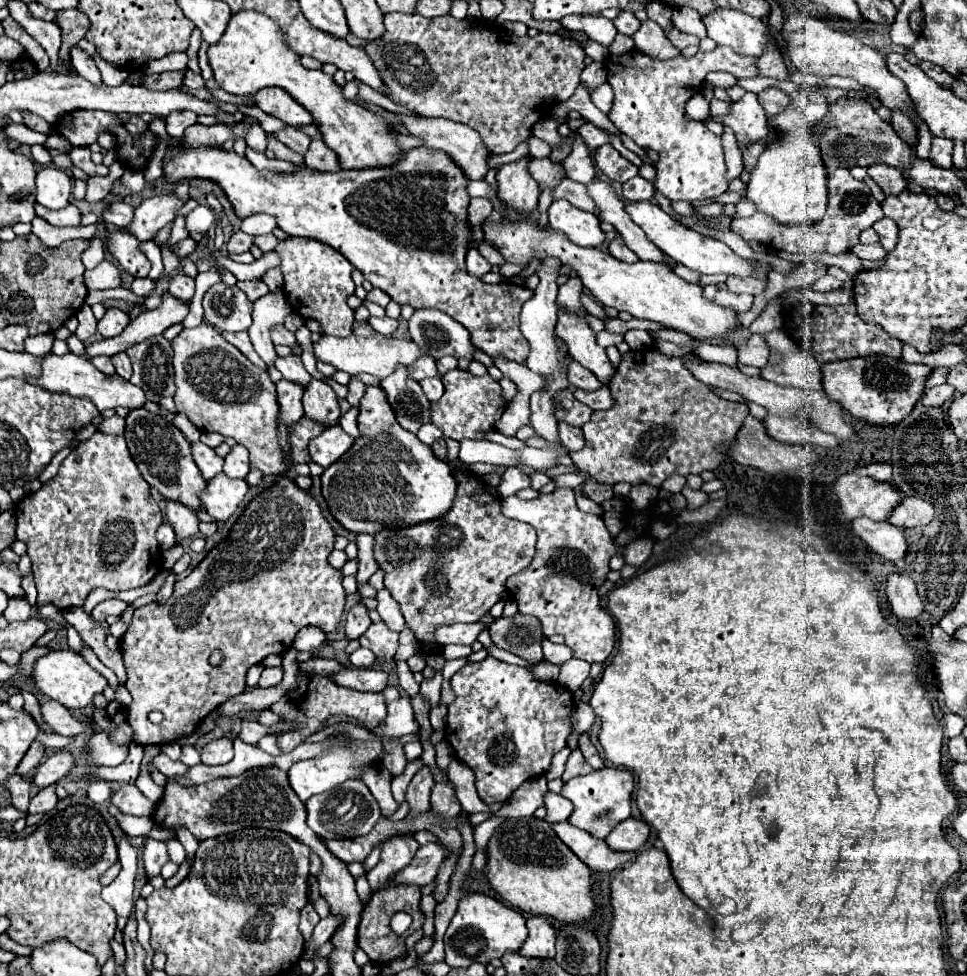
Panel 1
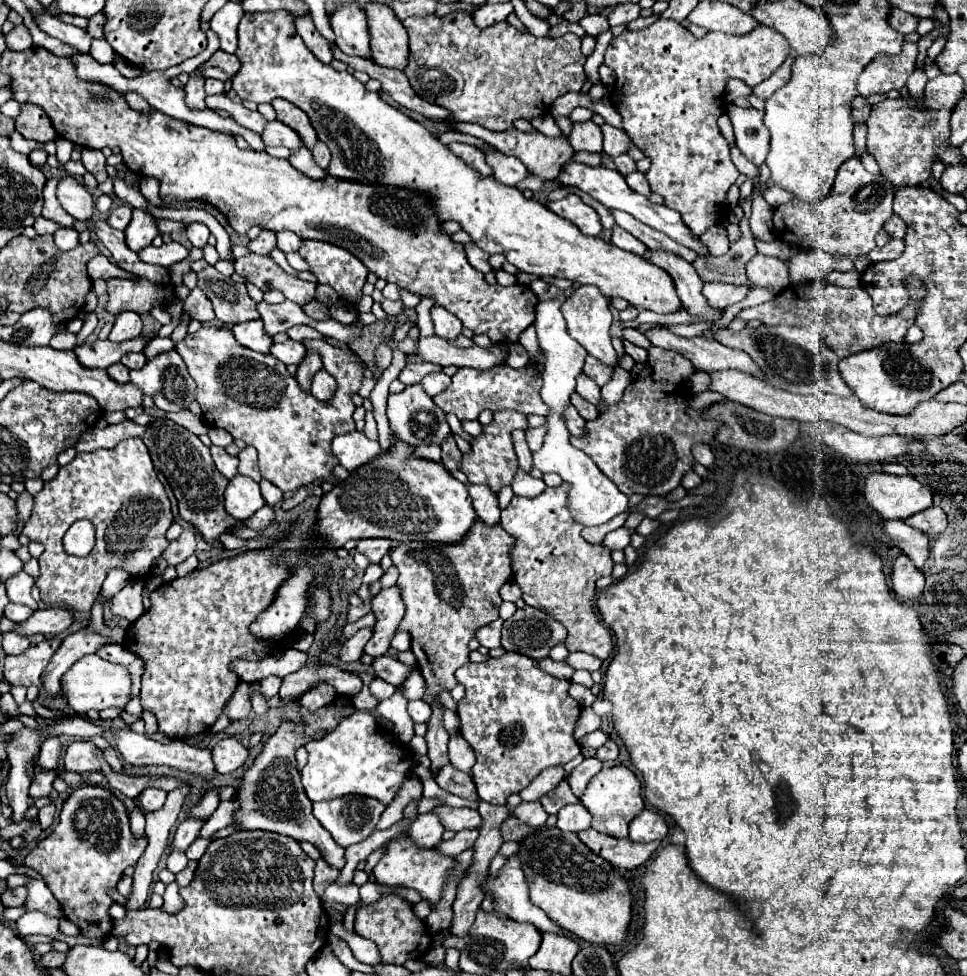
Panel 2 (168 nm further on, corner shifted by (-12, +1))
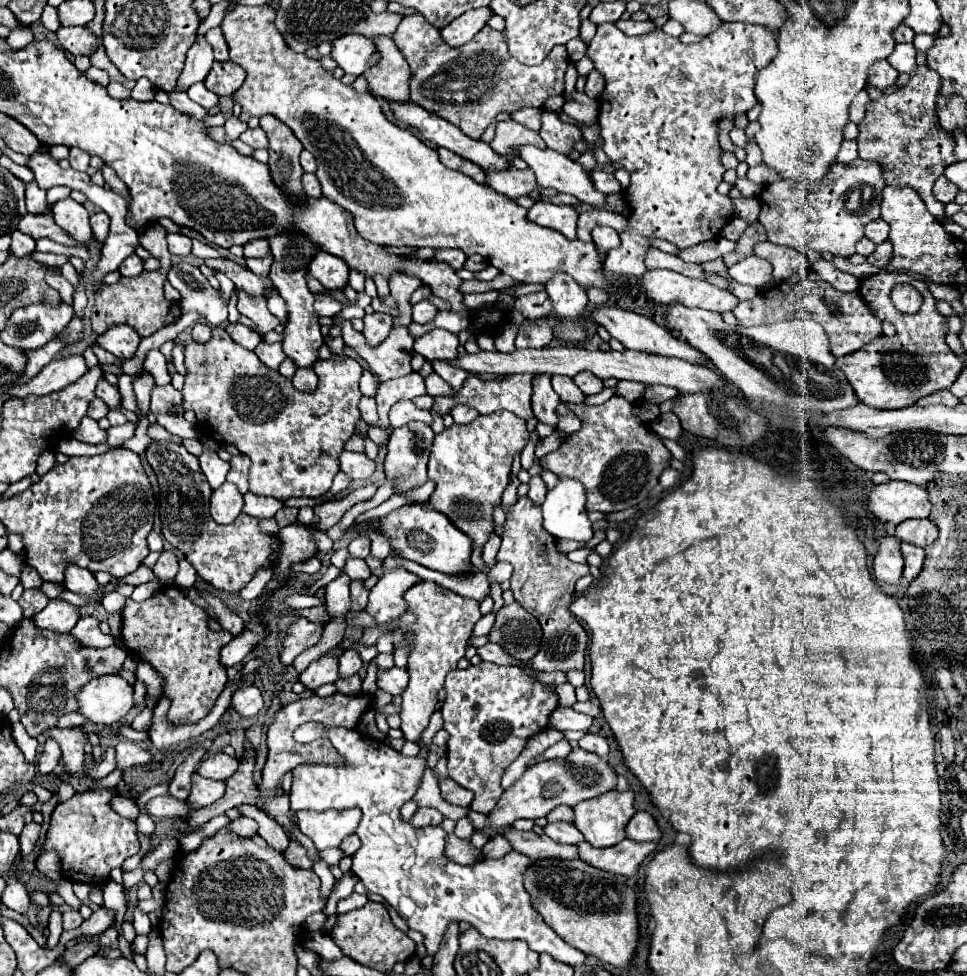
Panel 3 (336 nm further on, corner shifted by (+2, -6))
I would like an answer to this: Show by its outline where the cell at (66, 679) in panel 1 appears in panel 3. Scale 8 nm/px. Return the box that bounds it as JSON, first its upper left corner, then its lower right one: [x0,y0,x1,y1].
[74,675,132,725]

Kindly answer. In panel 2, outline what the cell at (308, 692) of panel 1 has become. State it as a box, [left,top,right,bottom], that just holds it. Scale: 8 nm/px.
[370,678,396,700]

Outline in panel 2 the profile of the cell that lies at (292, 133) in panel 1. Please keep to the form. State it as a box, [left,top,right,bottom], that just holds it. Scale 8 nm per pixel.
[260,120,302,150]

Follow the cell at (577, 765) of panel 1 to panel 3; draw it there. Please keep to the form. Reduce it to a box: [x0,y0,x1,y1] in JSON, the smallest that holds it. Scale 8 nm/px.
[548,805,574,821]

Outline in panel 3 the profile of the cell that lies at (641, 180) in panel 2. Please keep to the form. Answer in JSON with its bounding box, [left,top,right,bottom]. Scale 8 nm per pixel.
[590,171,622,195]

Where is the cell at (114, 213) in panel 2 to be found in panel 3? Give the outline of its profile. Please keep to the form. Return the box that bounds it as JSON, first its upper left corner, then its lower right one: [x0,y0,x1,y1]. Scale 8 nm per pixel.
[90,213,110,243]

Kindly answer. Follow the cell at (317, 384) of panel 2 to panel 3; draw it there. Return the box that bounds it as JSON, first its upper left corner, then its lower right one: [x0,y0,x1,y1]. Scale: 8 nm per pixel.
[292,367,318,393]

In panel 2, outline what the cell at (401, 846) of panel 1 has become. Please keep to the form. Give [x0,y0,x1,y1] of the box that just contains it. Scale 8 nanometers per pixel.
[410,812,444,846]

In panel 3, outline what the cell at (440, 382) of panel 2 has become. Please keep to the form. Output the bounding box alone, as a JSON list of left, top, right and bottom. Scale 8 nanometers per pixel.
[376,373,426,429]

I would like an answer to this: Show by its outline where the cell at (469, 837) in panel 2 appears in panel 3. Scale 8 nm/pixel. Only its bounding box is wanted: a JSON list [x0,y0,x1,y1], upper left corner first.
[456,817,474,839]

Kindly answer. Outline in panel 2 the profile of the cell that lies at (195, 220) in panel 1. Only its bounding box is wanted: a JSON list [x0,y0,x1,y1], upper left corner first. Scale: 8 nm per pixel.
[186,222,210,248]

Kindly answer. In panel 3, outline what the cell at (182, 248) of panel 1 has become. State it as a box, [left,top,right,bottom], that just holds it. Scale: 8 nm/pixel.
[118,255,144,277]

